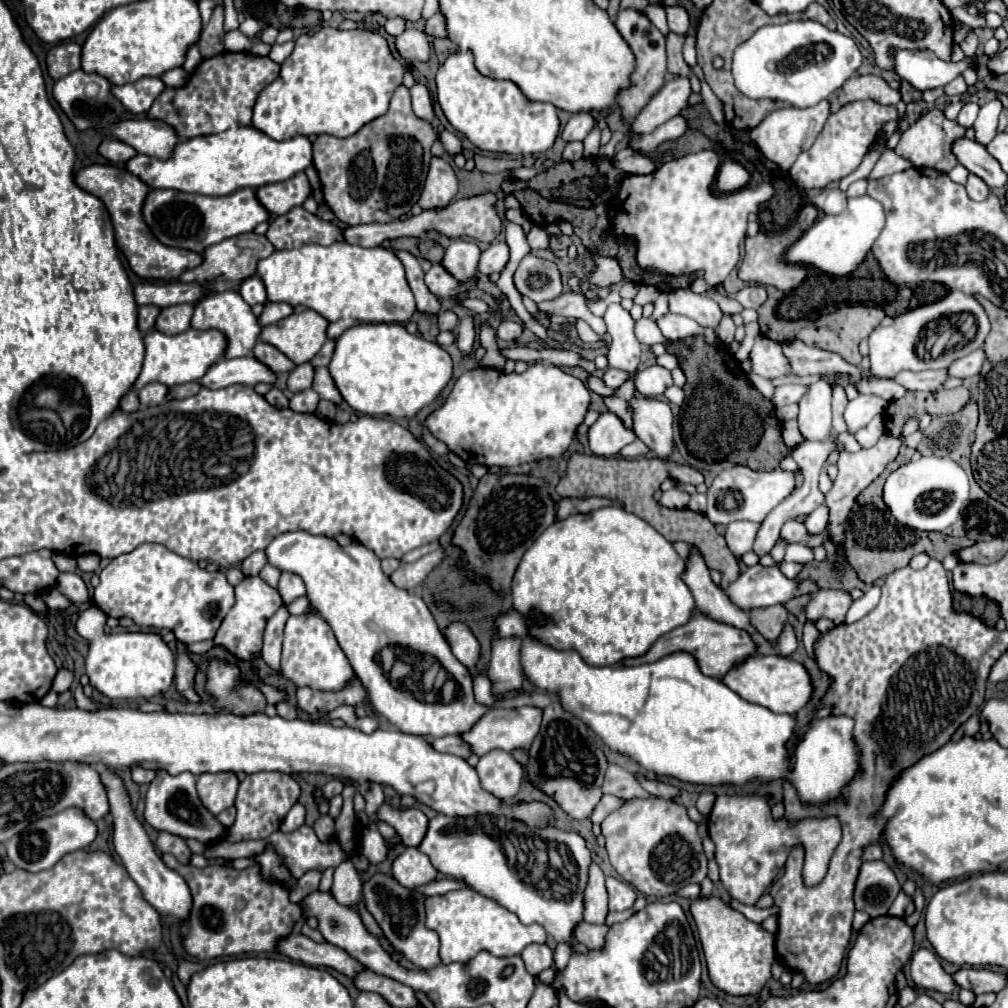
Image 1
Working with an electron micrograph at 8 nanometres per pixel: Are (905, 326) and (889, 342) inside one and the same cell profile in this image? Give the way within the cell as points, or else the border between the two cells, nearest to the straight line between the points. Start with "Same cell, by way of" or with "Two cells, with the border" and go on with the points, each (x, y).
Same cell, by way of (899, 336)

